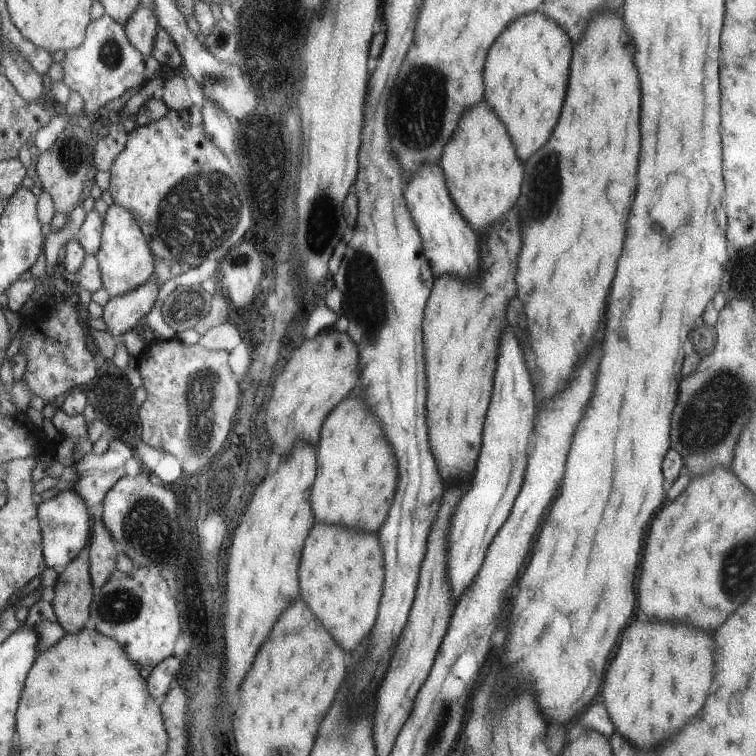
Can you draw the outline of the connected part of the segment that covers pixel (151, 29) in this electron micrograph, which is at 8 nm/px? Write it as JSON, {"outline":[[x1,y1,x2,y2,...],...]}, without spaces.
{"outline":[[144,5,138,6,135,14,128,18,125,27,128,38,140,51,143,51,144,58,151,56,156,32,160,27,154,11]]}

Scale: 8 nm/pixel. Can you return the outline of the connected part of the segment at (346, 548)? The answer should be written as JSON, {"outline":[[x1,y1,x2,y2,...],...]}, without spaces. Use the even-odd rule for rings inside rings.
{"outline":[[316,524,316,530,311,530,312,538,308,538,308,546,304,546,304,566,300,566,300,598,308,602,312,614,332,630,332,638,344,646,344,650,352,653,371,630,378,620,379,604,384,590,386,568,382,570,382,550,378,544,378,533,364,534,362,530,344,530,338,526,322,526]]}

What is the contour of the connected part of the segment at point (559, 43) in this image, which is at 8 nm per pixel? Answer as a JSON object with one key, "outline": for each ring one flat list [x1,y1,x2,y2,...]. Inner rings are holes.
{"outline":[[528,12,520,22,512,22,504,34,496,40,496,46,492,46,492,54,488,54,488,70,484,70,484,86,488,90,486,102,500,114,500,122,508,126,508,134,512,134,512,142,516,142,516,154,520,154,520,160,528,160,540,146,546,144,550,138,562,110,562,102,566,96,568,86,568,72,570,72,570,56,572,56,572,44,564,30,556,26,552,20,544,18,538,12]]}

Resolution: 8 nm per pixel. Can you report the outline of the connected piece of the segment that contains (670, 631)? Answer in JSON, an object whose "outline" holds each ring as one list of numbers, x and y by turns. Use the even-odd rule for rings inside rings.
{"outline":[[636,620,628,634,624,634,624,642,620,642,618,658,612,660,612,670,608,670,608,682,604,682,604,706,614,728,628,740,636,750,651,750,667,740,672,734,681,730,688,720,692,720,698,710,704,706,706,692,712,682,712,636,704,632,696,632,688,626,674,624,658,624]]}

